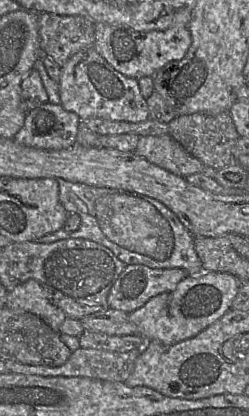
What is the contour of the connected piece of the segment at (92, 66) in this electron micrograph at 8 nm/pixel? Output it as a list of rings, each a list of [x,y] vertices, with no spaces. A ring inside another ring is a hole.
[[[95,48],[78,52],[61,67],[58,86],[61,106],[66,111],[75,113],[81,121],[100,118],[140,123],[149,119],[147,100],[141,94],[138,79],[116,71]]]

